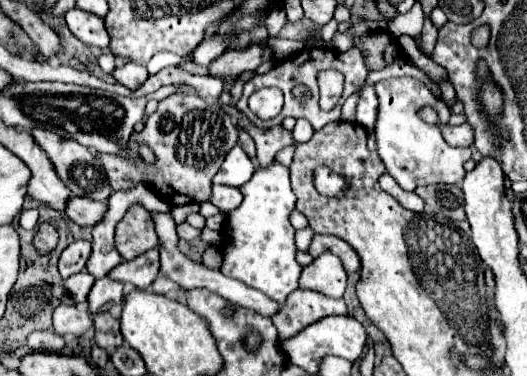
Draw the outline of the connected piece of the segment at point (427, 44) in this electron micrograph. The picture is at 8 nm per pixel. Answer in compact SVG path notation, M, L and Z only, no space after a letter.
M426 18L426 22L424 22L424 28L422 28L420 38L422 38L422 44L418 44L418 50L424 56L430 58L432 52L434 52L434 46L436 46L436 38L438 38L438 30L430 24L430 18Z

